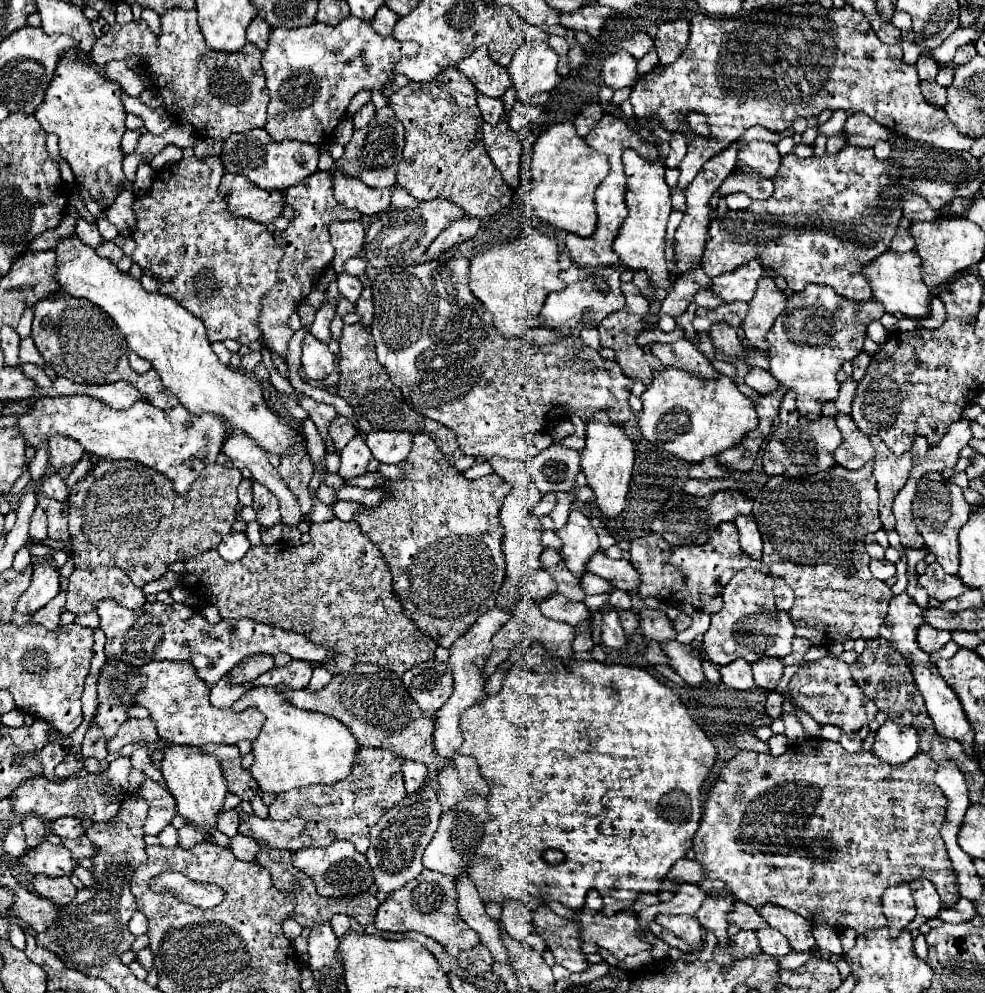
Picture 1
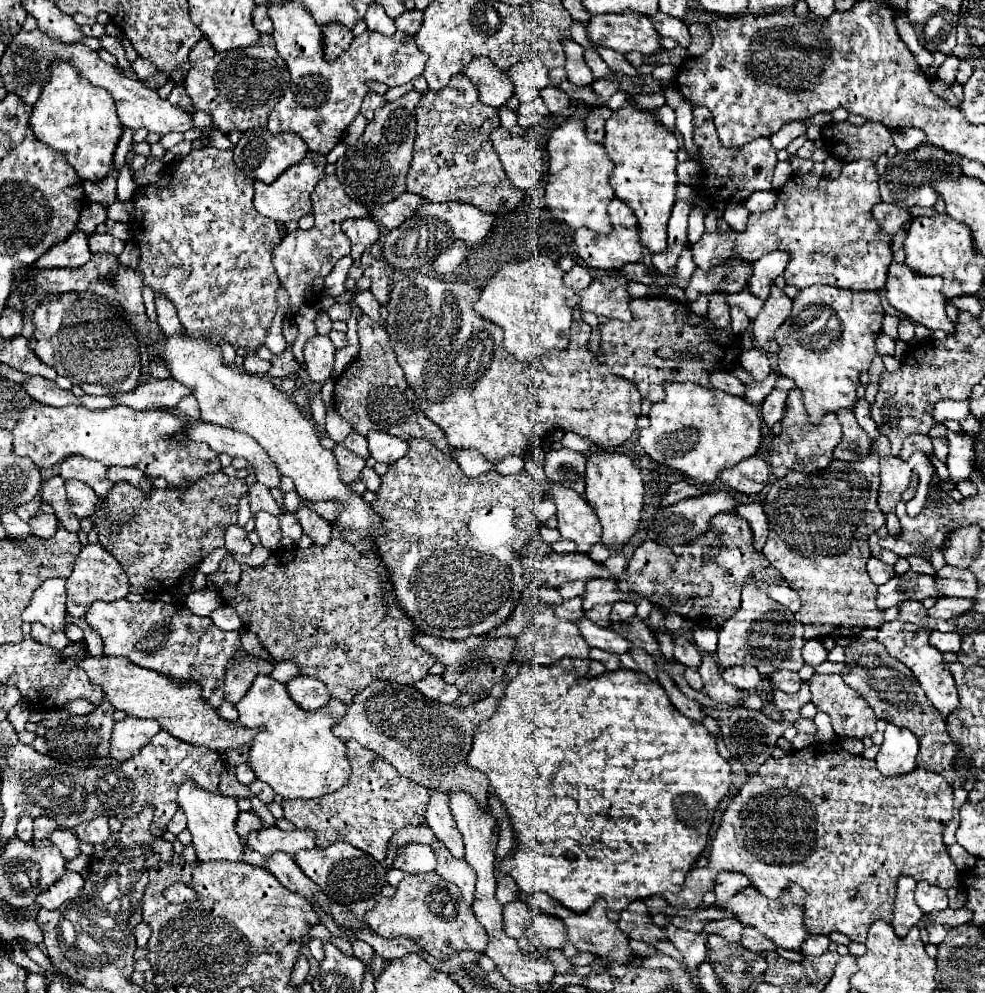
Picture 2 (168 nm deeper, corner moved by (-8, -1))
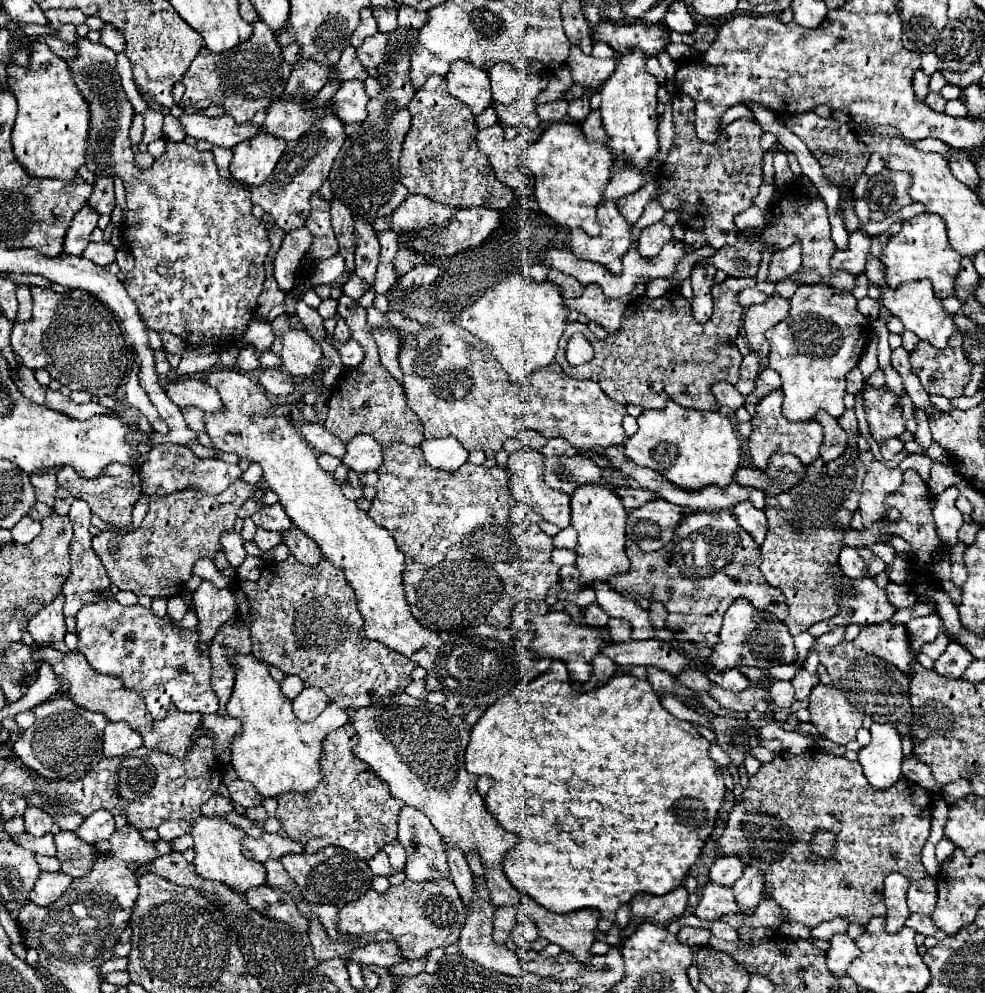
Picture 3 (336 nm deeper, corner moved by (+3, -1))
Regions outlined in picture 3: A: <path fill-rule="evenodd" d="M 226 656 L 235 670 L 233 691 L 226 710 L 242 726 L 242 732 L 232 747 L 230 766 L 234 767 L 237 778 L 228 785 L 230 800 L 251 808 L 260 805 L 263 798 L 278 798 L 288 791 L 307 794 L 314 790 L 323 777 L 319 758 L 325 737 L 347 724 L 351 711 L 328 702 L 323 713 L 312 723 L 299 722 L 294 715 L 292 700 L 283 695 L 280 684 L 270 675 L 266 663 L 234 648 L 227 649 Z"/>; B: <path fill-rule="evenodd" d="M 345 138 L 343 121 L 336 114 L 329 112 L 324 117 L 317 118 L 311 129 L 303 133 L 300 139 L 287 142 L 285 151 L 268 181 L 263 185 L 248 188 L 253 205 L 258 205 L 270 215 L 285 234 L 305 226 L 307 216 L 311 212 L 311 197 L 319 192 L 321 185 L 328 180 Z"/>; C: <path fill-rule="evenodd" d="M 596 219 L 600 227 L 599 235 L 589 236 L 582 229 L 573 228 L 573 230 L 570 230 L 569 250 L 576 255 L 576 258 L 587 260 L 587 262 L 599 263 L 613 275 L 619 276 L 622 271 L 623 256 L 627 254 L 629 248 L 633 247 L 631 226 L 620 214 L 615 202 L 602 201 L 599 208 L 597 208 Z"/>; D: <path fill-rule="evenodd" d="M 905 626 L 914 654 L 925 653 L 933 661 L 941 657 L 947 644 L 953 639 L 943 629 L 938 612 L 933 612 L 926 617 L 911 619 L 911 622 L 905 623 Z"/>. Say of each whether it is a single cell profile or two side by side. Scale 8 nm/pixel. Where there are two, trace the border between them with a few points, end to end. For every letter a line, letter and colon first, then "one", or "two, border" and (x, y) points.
A: two, border (237, 778), (247, 781), (262, 798)
B: one
C: one
D: two, border (943, 629), (933, 640), (926, 642), (920, 649), (920, 652)

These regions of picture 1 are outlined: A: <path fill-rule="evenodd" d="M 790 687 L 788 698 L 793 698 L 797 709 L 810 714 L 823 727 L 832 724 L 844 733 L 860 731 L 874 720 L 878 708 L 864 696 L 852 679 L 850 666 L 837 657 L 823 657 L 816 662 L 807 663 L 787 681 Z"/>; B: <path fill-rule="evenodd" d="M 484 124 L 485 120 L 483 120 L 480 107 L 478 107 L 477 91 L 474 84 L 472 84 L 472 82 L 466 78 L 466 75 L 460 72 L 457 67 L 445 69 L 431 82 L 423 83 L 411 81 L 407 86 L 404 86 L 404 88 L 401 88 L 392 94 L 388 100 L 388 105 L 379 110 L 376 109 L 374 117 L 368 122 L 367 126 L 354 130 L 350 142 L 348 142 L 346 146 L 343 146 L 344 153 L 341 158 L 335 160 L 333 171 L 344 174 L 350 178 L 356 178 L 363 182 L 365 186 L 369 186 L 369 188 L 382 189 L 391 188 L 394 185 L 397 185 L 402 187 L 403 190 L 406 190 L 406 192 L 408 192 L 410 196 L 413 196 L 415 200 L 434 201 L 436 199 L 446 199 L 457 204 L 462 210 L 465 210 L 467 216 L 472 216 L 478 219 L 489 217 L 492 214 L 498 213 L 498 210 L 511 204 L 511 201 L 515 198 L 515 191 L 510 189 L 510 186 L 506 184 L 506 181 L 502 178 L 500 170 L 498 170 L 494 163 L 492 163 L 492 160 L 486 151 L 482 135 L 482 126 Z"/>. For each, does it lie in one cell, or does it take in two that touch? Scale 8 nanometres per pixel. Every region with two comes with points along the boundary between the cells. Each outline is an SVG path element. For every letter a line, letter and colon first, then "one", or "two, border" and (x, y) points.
A: one
B: two, border (388, 105), (404, 128), (404, 144), (401, 151), (401, 159), (395, 169), (397, 184)

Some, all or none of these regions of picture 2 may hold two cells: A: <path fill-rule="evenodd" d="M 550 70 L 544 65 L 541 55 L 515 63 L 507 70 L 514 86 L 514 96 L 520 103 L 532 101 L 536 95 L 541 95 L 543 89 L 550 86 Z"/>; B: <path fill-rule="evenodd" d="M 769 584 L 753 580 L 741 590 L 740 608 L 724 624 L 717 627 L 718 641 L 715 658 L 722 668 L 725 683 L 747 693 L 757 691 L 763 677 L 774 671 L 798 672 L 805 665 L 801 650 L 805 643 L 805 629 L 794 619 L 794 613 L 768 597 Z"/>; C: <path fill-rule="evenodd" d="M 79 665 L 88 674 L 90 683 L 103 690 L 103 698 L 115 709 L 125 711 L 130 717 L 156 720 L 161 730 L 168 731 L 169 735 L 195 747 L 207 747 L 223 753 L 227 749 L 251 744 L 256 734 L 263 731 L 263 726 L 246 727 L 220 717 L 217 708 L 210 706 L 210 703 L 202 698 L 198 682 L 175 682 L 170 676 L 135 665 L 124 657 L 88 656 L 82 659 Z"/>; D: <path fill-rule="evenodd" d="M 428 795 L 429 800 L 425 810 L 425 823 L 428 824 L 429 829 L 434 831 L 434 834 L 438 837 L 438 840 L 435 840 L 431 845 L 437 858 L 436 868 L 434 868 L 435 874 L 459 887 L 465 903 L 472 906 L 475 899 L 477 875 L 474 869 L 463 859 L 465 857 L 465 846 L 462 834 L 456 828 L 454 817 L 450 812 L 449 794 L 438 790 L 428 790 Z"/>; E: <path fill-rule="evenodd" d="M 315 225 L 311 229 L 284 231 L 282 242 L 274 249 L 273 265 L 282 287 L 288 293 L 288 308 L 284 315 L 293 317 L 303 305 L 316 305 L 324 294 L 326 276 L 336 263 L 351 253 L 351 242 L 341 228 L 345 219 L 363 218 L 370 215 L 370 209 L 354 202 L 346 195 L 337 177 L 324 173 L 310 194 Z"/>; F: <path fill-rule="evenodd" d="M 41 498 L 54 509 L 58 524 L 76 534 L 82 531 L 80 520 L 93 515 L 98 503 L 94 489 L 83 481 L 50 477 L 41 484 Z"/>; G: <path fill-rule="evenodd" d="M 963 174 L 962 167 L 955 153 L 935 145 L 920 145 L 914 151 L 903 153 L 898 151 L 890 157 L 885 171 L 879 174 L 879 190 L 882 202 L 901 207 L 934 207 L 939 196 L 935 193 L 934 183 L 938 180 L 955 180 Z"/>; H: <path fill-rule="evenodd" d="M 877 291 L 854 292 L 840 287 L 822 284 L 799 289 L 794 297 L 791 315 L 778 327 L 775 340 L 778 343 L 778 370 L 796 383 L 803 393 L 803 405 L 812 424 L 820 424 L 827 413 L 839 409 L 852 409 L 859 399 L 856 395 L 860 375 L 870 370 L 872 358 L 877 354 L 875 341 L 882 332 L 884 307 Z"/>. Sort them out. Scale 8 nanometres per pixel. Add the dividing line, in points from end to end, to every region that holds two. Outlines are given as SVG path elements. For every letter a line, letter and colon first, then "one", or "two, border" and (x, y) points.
A: one
B: two, border (722, 669), (727, 666), (749, 663), (755, 666), (763, 676)
C: one
D: two, border (438, 840), (451, 854), (462, 859)
E: one
F: two, border (65, 480), (64, 490), (69, 507), (80, 519)
G: one
H: one

